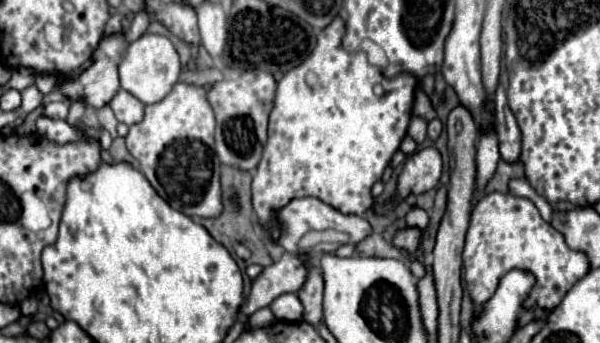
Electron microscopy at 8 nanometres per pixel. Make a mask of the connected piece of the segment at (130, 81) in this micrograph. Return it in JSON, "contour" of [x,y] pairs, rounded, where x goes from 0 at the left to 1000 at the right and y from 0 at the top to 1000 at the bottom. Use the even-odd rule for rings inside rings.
{"contour":[[[240,96],[233,114],[220,120],[207,149],[207,166],[203,166],[200,190],[197,190],[200,248],[213,271],[220,271],[230,294],[237,294],[240,306],[263,300],[293,248],[297,219],[300,219],[300,195],[303,190],[300,190],[297,155],[293,155],[293,143],[290,143],[290,131],[283,125],[280,108]]]}

